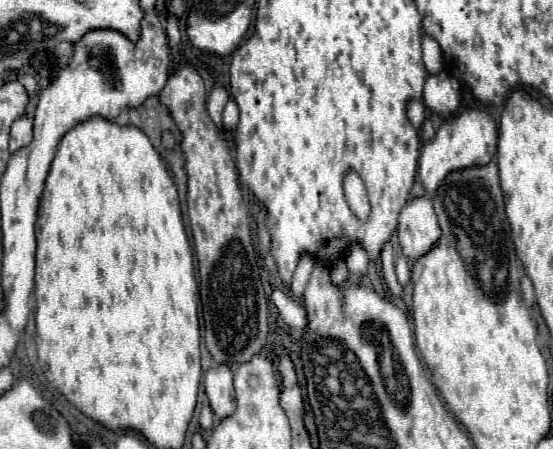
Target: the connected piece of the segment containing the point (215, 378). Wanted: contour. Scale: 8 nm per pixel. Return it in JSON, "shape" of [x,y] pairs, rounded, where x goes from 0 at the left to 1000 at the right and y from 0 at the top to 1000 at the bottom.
{"shape":[[[412,815],[380,820],[369,837],[369,869],[380,891],[383,918],[394,935],[405,935],[423,922],[427,886],[420,864],[420,829]]]}

